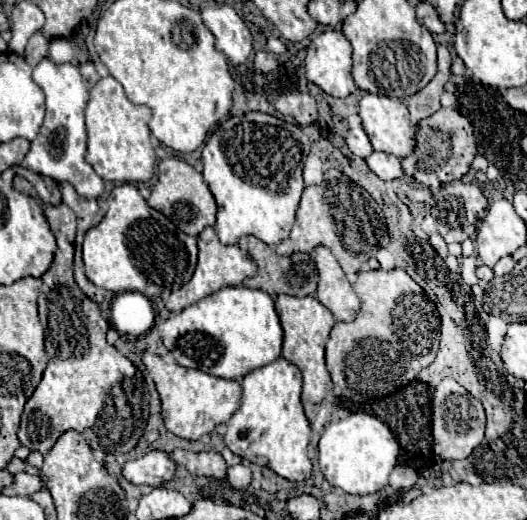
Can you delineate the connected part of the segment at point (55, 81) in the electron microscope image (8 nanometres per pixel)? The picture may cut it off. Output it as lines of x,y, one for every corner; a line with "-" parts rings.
45,57
33,69
33,81
45,93
45,121
39,131
39,137
31,143
31,151
23,159
23,167
31,169
39,175
51,177
55,181
67,181
75,187
75,191
85,199
97,199
103,193
103,179
93,171
93,167
85,161
87,149
87,133
85,133
85,105
91,99
91,89
95,85
87,85
80,72
80,66
72,63
53,63

